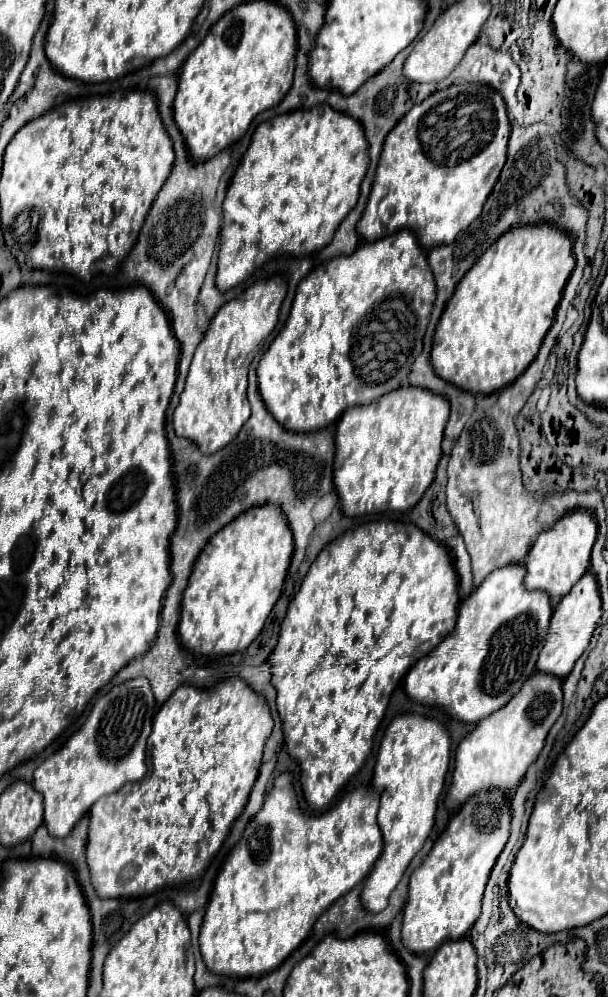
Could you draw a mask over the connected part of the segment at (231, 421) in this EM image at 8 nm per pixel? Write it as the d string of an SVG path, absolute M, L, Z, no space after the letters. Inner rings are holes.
M273 275L269 279L257 279L251 287L247 287L243 291L243 295L225 303L215 313L215 317L211 319L209 329L207 329L203 341L199 343L199 347L195 351L185 389L181 393L181 401L179 401L179 405L173 413L175 433L179 437L185 437L185 439L191 439L193 443L197 443L197 447L205 455L213 455L215 451L223 449L239 433L243 423L249 419L251 411L249 411L249 401L247 401L247 369L249 369L253 357L257 355L261 343L275 329L279 309L281 309L285 295L287 295L287 277L285 275Z

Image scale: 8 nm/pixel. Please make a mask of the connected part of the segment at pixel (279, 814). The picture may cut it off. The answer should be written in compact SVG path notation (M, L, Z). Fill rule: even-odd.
M283 773L275 779L269 795L265 797L265 803L261 807L261 811L249 821L241 841L233 847L231 855L227 857L221 867L217 879L213 885L213 893L211 893L211 899L209 899L209 907L206 908L205 919L203 919L203 925L201 925L201 935L199 935L199 945L201 945L201 955L203 955L203 961L207 965L207 969L211 973L219 973L219 975L229 975L229 977L255 977L255 975L265 975L265 973L271 973L273 969L277 969L301 943L303 939L309 935L309 931L313 929L315 921L323 915L323 911L335 901L339 899L341 895L349 893L357 883L361 883L371 867L375 865L377 857L381 855L383 851L383 837L381 837L381 831L379 831L379 825L377 825L377 807L379 807L379 793L373 789L373 787L355 787L351 793L347 793L339 803L322 813L321 815L303 815L301 809L299 809L299 801L297 801L297 795L295 795L295 789L293 789L293 775L291 773Z

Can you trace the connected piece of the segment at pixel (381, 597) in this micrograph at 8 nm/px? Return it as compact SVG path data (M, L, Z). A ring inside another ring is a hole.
M375 521L375 523L355 527L355 529L347 531L345 535L337 537L333 543L329 543L313 561L309 573L305 575L305 579L301 583L301 589L297 591L297 595L289 603L287 615L281 623L277 647L269 655L269 665L271 665L271 673L273 673L271 683L277 689L277 707L279 707L279 717L283 721L285 747L287 747L289 755L301 765L301 779L299 781L301 781L303 797L305 797L309 809L313 809L313 811L325 809L333 801L337 791L349 781L349 777L355 771L359 771L359 767L363 765L363 761L371 753L375 731L377 731L377 727L384 717L391 693L397 687L397 683L407 675L407 671L417 663L417 659L421 655L425 655L445 635L449 635L453 631L455 621L457 621L457 605L459 605L457 585L459 585L459 577L455 573L449 551L441 543L433 541L427 533L423 533L421 529L417 529L411 523Z

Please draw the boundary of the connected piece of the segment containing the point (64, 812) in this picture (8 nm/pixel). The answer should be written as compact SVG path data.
M145 677L125 681L99 697L81 729L35 769L33 785L43 795L44 823L51 837L67 837L97 799L119 791L125 783L143 779L147 773L145 741L155 711L149 681Z

